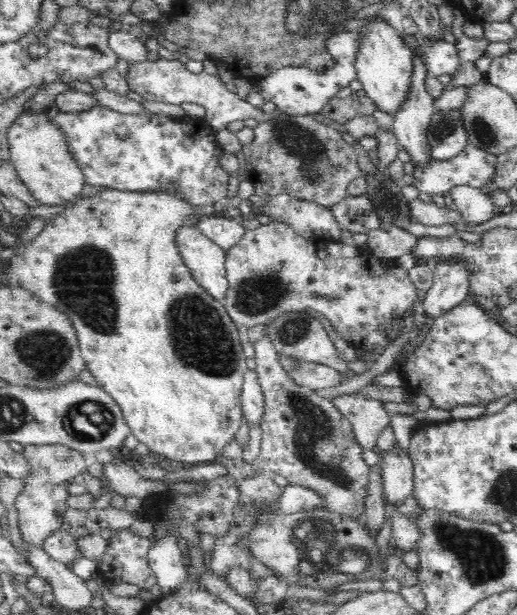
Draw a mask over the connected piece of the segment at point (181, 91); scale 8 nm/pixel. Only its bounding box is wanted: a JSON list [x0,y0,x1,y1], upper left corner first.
[124,57,277,130]

